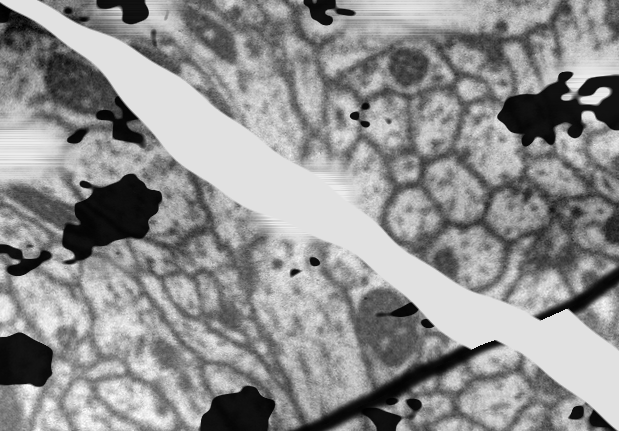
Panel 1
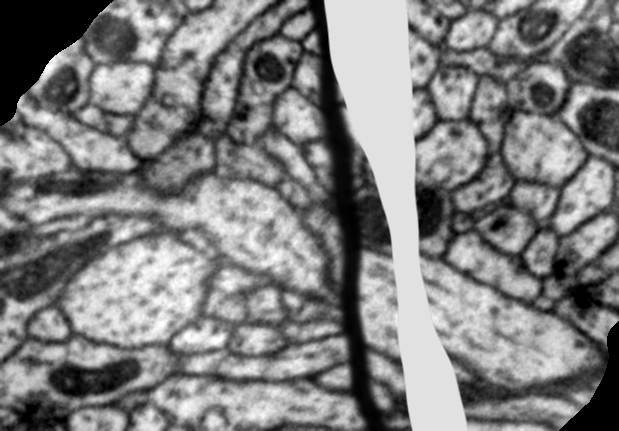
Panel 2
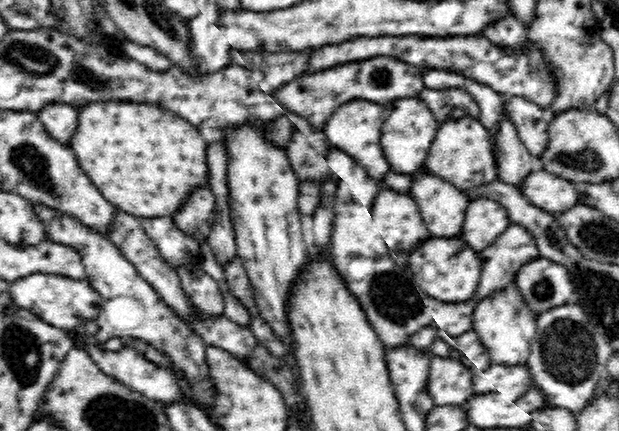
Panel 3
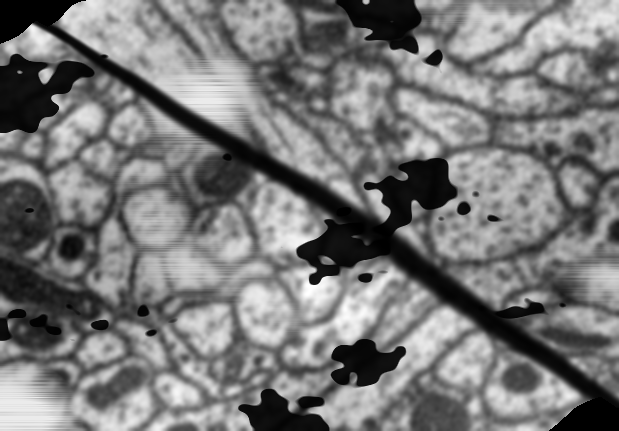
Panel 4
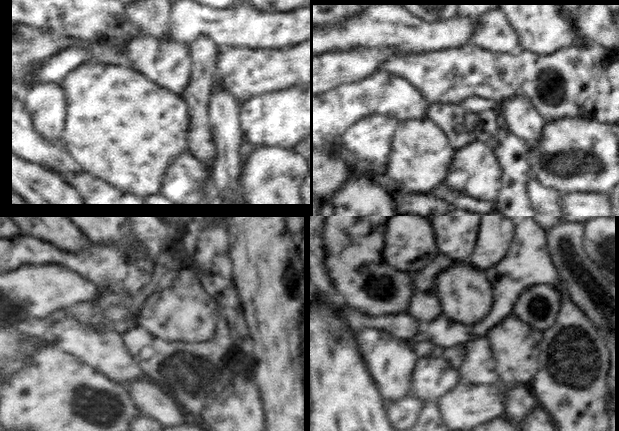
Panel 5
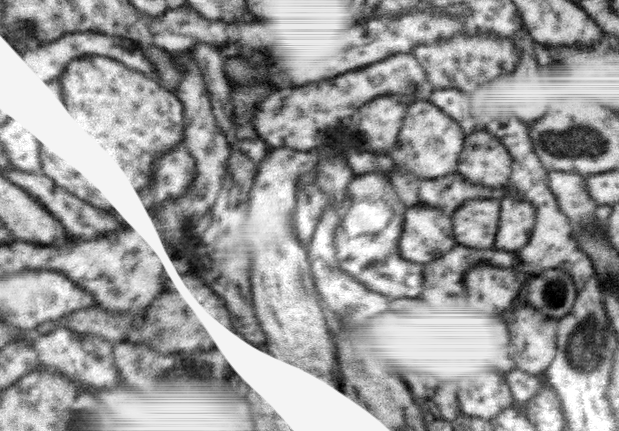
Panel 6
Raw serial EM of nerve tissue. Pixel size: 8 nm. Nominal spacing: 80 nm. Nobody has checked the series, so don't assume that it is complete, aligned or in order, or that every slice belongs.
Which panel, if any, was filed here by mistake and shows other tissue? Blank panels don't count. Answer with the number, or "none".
none

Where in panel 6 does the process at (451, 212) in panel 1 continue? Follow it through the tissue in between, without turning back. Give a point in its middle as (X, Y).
(477, 224)

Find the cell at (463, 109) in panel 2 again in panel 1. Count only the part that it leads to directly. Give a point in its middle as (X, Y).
(520, 209)

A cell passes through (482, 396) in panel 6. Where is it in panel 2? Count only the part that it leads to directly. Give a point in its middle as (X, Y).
(588, 195)

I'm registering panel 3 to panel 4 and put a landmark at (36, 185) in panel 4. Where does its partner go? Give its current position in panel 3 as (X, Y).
(539, 364)

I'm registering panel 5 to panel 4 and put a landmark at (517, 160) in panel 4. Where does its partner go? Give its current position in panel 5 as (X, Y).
(92, 154)

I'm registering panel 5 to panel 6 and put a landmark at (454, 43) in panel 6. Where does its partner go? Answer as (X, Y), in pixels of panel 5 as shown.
(442, 63)

